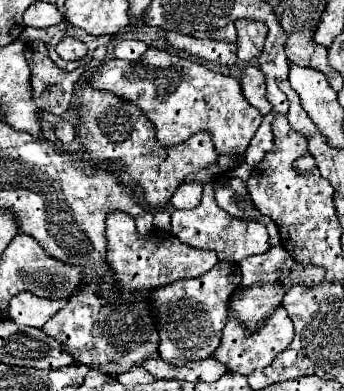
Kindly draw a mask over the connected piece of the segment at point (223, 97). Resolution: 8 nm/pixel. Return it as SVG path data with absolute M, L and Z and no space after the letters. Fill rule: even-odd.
M149 48L139 60L129 62L129 60L119 60L113 58L109 62L103 62L87 80L95 90L107 90L127 102L133 102L135 106L139 106L139 110L143 110L143 114L153 122L155 126L155 138L159 140L159 146L171 146L171 144L179 144L185 142L191 134L197 132L207 132L211 134L213 142L215 142L215 150L219 156L231 156L235 160L243 160L247 146L251 142L251 138L255 136L263 116L259 110L255 110L243 96L239 82L233 76L223 76L217 74L197 62L191 60L183 60L177 56L171 56L167 50L157 50L157 48Z

